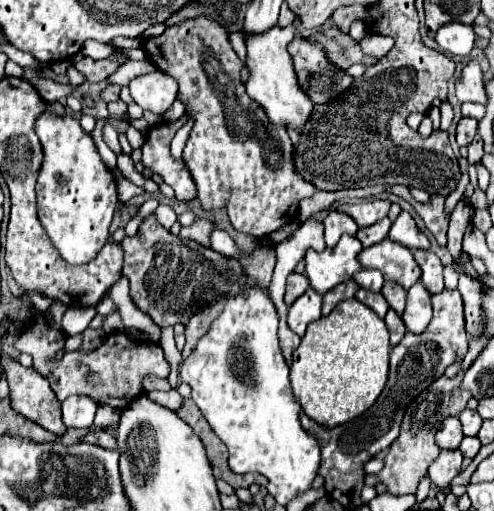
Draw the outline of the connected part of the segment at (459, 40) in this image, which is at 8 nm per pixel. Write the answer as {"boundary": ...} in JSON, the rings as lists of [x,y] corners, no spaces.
{"boundary":[[[445,23],[441,31],[437,31],[435,41],[445,53],[457,55],[457,57],[467,57],[473,49],[475,43],[475,33],[469,25],[463,23]]]}

